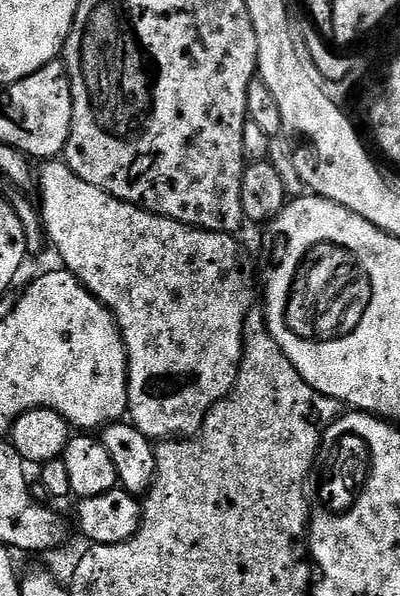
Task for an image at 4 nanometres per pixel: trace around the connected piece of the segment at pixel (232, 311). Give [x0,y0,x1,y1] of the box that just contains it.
[35,160,255,440]

